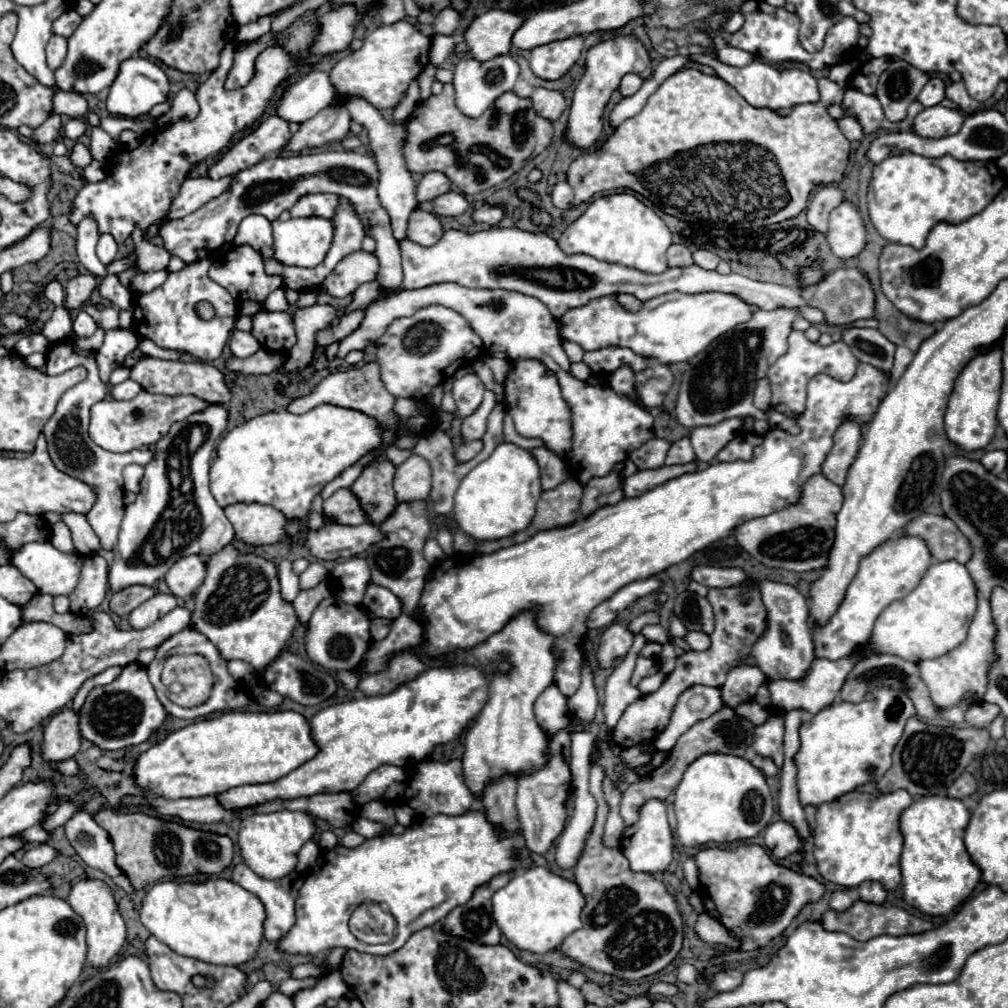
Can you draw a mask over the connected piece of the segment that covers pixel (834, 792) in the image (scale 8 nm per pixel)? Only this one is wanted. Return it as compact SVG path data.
M881 688L861 704L833 704L817 712L809 722L803 722L799 728L801 748L795 754L801 804L821 806L865 782L877 782L891 768L891 752L911 716L915 716L915 708L905 692Z

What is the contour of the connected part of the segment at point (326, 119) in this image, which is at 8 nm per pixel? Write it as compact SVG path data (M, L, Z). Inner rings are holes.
M343 104L329 106L311 120L303 122L301 128L289 138L283 150L301 152L305 148L315 148L333 140L343 140L349 134L349 124L351 124L351 116Z

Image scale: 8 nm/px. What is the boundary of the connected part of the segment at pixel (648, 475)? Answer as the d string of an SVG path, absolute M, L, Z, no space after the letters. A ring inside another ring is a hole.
M695 462L683 464L683 466L663 466L659 470L641 470L623 480L623 492L627 498L641 496L643 492L647 492L651 488L665 484L667 480L673 480L673 478L677 478L685 472L693 472L693 470L695 470Z

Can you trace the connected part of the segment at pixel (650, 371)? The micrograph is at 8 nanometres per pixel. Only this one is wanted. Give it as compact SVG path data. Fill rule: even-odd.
M651 364L635 374L635 392L647 408L661 406L671 386L673 386L673 374L669 366Z

